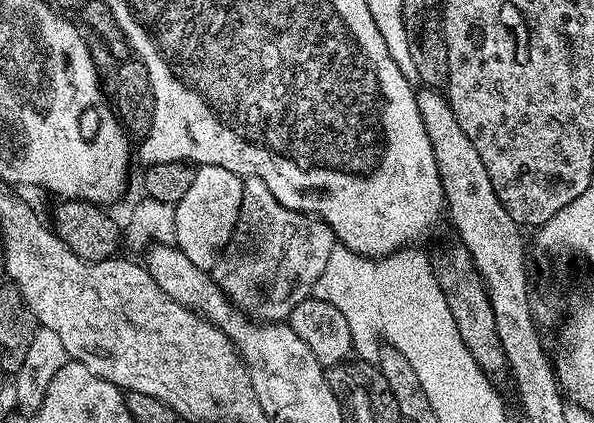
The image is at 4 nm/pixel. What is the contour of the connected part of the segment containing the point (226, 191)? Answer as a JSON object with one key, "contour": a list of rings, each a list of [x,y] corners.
{"contour":[[[202,164],[196,168],[190,190],[186,190],[186,194],[174,205],[174,244],[182,250],[186,258],[190,258],[194,266],[205,270],[215,269],[222,249],[228,245],[234,234],[238,210],[242,206],[243,189],[244,177],[234,174],[234,170],[226,170],[226,166]]]}

